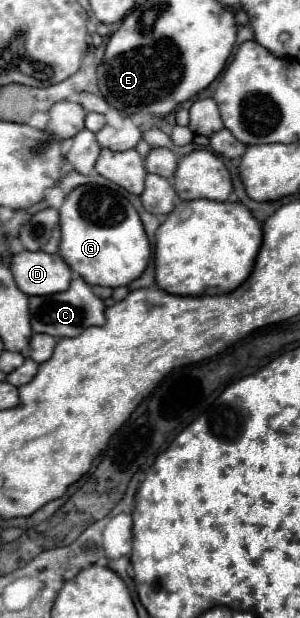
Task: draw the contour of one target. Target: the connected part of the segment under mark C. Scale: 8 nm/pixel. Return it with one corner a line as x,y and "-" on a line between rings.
83,278
71,280
69,290
53,294
53,296
33,296
29,298
31,308
31,328
35,332
51,334
55,338
71,338
83,332
89,326
103,326
105,324
105,304
91,292
91,286

